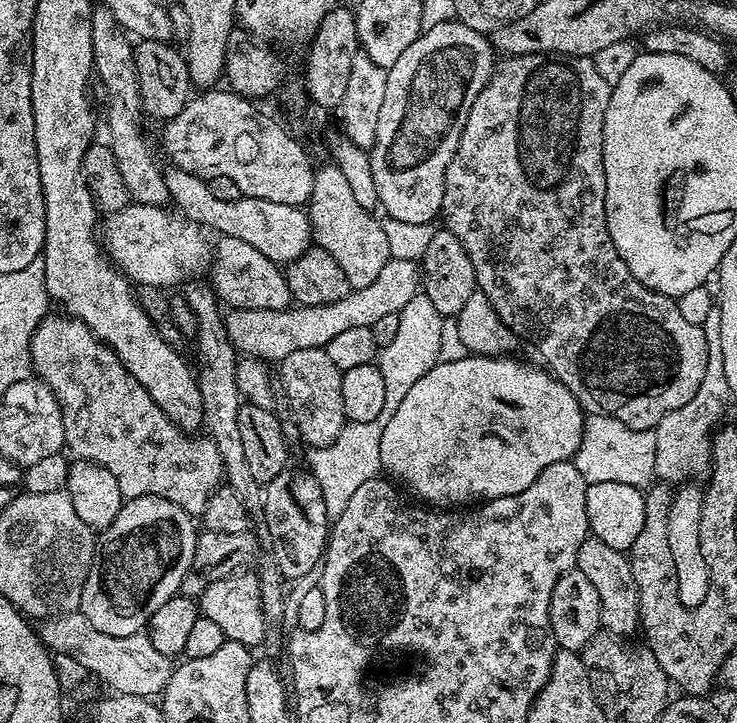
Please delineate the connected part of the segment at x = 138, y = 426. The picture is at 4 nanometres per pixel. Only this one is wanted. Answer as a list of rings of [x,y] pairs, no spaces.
[[[48,314],[37,326],[32,338],[32,367],[35,375],[48,384],[64,416],[64,443],[73,457],[106,466],[118,482],[125,498],[168,496],[189,513],[200,514],[225,479],[221,454],[213,440],[193,438],[182,432],[150,398],[148,391],[122,366],[111,348],[99,340],[81,320],[67,314]]]

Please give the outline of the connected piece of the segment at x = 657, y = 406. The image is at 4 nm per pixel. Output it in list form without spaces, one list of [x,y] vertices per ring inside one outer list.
[[[531,52],[525,56],[510,56],[501,59],[497,63],[494,71],[489,75],[488,83],[484,89],[478,94],[478,98],[474,98],[474,102],[470,106],[470,114],[463,117],[460,136],[454,141],[454,151],[452,153],[452,161],[448,163],[446,170],[446,178],[444,179],[444,193],[442,194],[442,213],[443,227],[453,232],[458,241],[465,247],[466,252],[470,256],[470,261],[474,264],[474,274],[476,275],[476,286],[479,292],[485,296],[490,302],[490,306],[494,306],[494,310],[500,316],[500,320],[511,328],[516,333],[517,337],[528,340],[536,339],[536,348],[540,351],[540,356],[545,360],[547,371],[551,372],[556,379],[561,380],[567,388],[576,395],[580,401],[585,413],[593,416],[613,416],[616,420],[621,420],[623,424],[629,424],[632,428],[652,430],[655,429],[658,422],[662,422],[662,418],[666,418],[666,414],[670,414],[670,410],[678,410],[682,406],[686,406],[686,402],[690,402],[690,398],[694,398],[694,394],[698,394],[698,386],[702,386],[702,374],[706,374],[706,362],[708,361],[708,343],[706,342],[706,334],[703,327],[694,322],[689,322],[682,310],[678,310],[676,300],[673,297],[655,292],[654,290],[642,286],[642,282],[638,282],[638,278],[634,278],[634,274],[630,274],[630,270],[626,266],[623,256],[618,254],[618,250],[614,246],[614,242],[610,238],[610,230],[606,222],[606,202],[608,201],[608,183],[606,182],[606,174],[604,173],[604,111],[608,108],[608,103],[612,97],[613,85],[606,82],[606,78],[601,78],[596,69],[595,59],[591,56],[557,56],[555,54],[545,54],[542,52]]]

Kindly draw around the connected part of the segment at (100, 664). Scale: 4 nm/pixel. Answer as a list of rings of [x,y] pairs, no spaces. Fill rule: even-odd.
[[[79,610],[49,617],[39,625],[37,636],[50,652],[68,654],[84,666],[89,675],[106,682],[117,695],[155,697],[154,694],[159,695],[164,690],[174,671],[171,657],[155,649],[147,633],[124,636],[103,634]]]

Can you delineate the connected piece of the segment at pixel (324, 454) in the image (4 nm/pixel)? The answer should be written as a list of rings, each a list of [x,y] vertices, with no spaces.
[[[423,294],[410,298],[410,302],[399,313],[398,335],[378,356],[382,379],[386,382],[386,406],[382,406],[382,414],[378,414],[374,422],[345,423],[344,429],[332,445],[307,449],[306,468],[322,486],[322,498],[326,502],[329,517],[340,516],[342,510],[346,510],[346,502],[350,502],[350,497],[358,491],[358,486],[381,475],[380,451],[382,430],[386,430],[386,422],[390,422],[394,410],[398,410],[398,402],[402,402],[402,398],[410,394],[414,382],[418,382],[418,378],[425,376],[439,361],[439,346],[442,343],[445,317],[440,316],[433,303]]]

